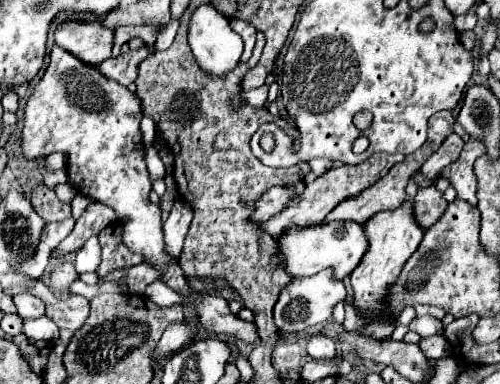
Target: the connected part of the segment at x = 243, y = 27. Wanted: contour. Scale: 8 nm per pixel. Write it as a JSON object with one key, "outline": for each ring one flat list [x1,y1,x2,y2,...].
{"outline":[[231,21,231,29,235,31,235,33,239,33,241,35,241,39,243,39,243,43,245,43,245,49,243,49,243,57,241,57,241,61,247,61,249,57,251,57,251,51,253,51,253,45,255,45,255,27,251,25,251,23,247,23,247,21]]}

